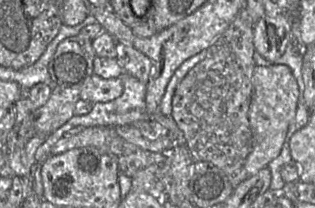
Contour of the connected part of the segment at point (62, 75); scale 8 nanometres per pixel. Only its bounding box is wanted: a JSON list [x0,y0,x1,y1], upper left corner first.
[50,35,96,87]

